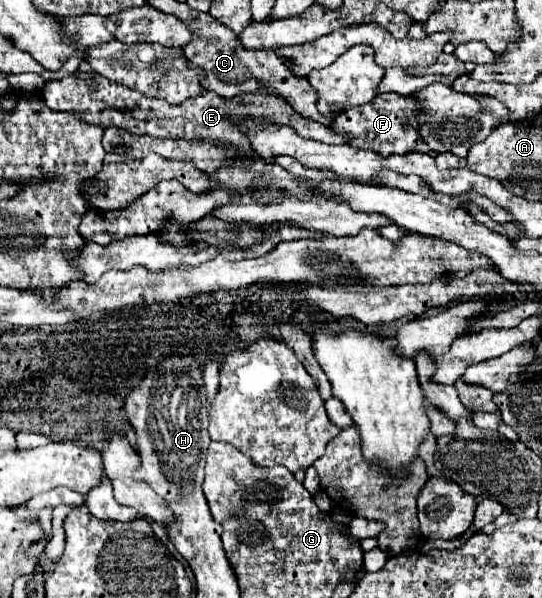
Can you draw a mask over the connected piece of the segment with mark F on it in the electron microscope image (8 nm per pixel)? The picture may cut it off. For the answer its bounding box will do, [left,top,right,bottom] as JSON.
[330,94,420,156]

